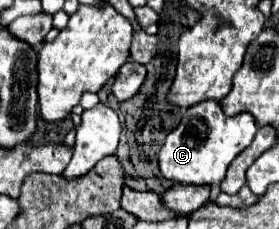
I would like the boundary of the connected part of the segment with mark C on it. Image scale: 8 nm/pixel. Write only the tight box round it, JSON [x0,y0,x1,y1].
[158,100,258,186]

